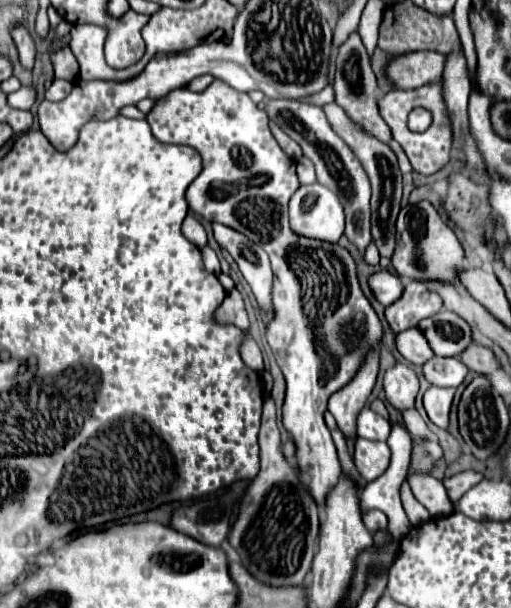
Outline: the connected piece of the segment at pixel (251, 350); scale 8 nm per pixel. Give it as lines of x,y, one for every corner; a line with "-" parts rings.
247,333
247,337
241,341
241,359
249,369
263,369
263,357
261,357
261,349
257,347
255,339
251,337
251,333

